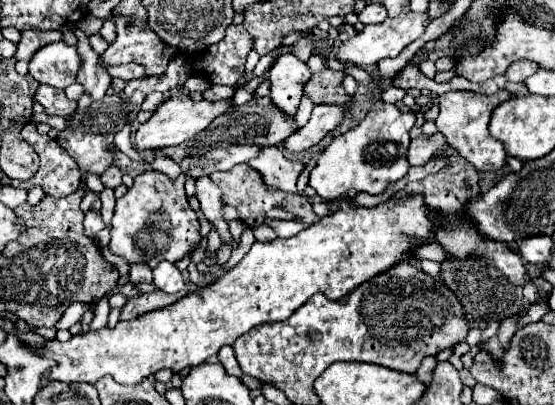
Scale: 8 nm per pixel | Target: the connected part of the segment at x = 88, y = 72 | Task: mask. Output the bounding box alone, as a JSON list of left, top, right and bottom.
[75,29,111,101]

